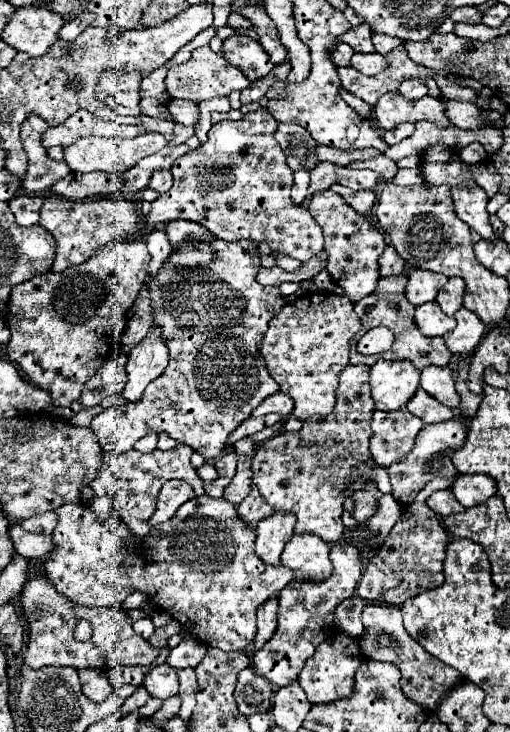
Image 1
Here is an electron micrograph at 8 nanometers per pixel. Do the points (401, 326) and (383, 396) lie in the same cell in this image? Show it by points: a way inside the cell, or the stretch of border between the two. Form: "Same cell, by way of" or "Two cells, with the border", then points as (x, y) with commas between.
Two cells, with the border (381, 356), (382, 358), (388, 360), (410, 360), (410, 362), (412, 362), (412, 364), (415, 364), (421, 371)

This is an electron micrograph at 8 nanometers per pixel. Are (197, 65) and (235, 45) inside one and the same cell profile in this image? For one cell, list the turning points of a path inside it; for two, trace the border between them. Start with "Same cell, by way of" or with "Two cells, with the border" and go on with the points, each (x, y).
Two cells, with the border (221, 53), (251, 83)

